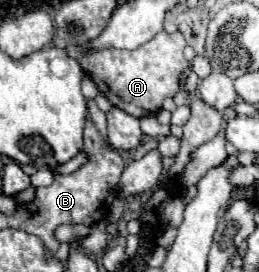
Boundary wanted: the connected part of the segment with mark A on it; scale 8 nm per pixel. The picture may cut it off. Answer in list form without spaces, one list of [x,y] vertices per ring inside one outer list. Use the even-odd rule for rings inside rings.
[[[159,32],[153,40],[145,42],[137,50],[105,50],[81,56],[77,46],[67,46],[69,56],[77,56],[85,72],[91,74],[99,90],[109,98],[109,102],[137,118],[153,114],[161,108],[161,102],[167,96],[175,96],[179,90],[179,74],[187,68],[183,56],[185,38],[181,32]]]

